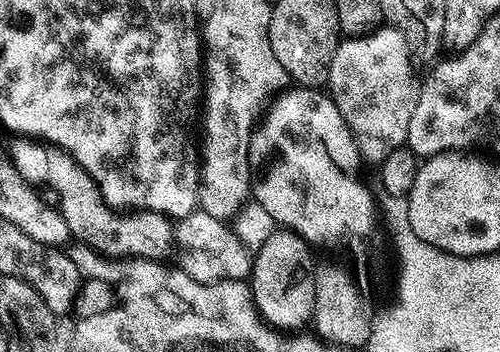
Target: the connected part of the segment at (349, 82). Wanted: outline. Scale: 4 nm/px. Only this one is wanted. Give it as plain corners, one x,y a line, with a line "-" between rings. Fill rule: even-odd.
380,27
365,37
347,37
340,40
337,51
333,51
326,88
331,102
337,111
341,111
341,119
345,119
364,162
382,163
386,157
393,155
393,151
406,146
409,123
413,120
421,84
420,78
415,78
415,68
417,65
411,56
409,43
405,43
405,35
401,35
401,31
394,27

